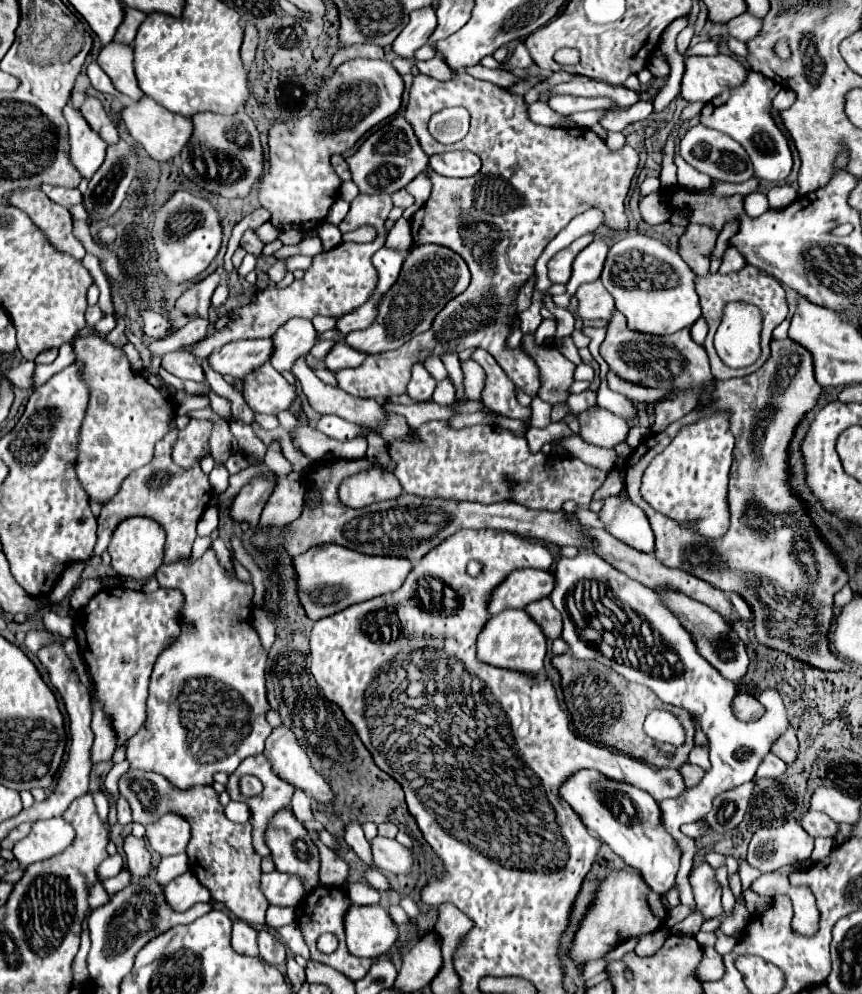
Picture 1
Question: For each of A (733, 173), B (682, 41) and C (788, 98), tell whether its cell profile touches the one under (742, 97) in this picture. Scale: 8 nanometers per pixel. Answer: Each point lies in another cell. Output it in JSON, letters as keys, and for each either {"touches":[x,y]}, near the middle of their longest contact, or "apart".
{"A":{"touches":[733,140]},"B":"apart","C":{"touches":[775,96]}}

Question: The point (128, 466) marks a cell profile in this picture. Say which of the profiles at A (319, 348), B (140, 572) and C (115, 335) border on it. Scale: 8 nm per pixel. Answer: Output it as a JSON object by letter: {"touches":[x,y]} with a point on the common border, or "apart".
{"A":"apart","B":"apart","C":{"touches":[111,343]}}

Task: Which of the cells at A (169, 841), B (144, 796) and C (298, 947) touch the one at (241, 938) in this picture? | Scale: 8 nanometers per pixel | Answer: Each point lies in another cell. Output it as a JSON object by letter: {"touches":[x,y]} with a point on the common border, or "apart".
{"A":"apart","B":{"touches":[247,922]},"C":"apart"}

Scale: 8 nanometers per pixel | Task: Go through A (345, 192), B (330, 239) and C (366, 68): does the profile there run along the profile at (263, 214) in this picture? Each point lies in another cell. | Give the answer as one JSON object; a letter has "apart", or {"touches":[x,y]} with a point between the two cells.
{"A":"apart","B":"apart","C":{"touches":[267,210]}}

